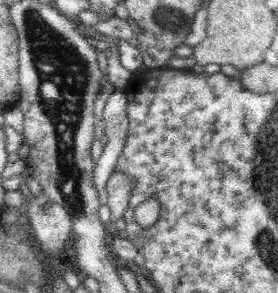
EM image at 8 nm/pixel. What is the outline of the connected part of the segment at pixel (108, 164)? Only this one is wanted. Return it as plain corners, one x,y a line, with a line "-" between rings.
116,90
108,97
103,109
106,122
104,150
94,168
94,185
99,195
100,205
108,204
108,191
105,188
109,177
115,170
118,158
128,136
127,98
123,90

